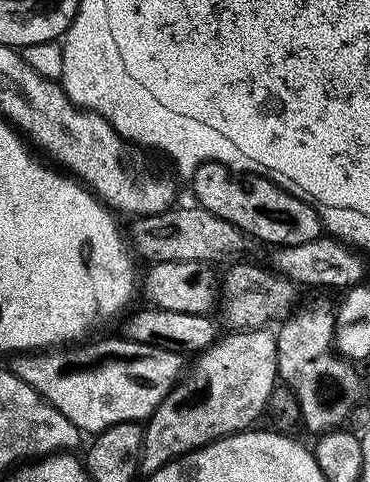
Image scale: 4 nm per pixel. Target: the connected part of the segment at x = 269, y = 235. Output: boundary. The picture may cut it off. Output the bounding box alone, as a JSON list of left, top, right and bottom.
[189,162,324,247]

